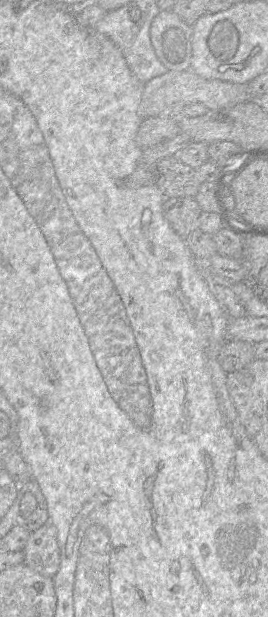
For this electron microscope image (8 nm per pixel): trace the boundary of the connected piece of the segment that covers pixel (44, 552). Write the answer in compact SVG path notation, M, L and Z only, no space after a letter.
M51 523L32 531L22 551L23 563L35 572L52 578L59 570L61 553L57 542L57 530Z

